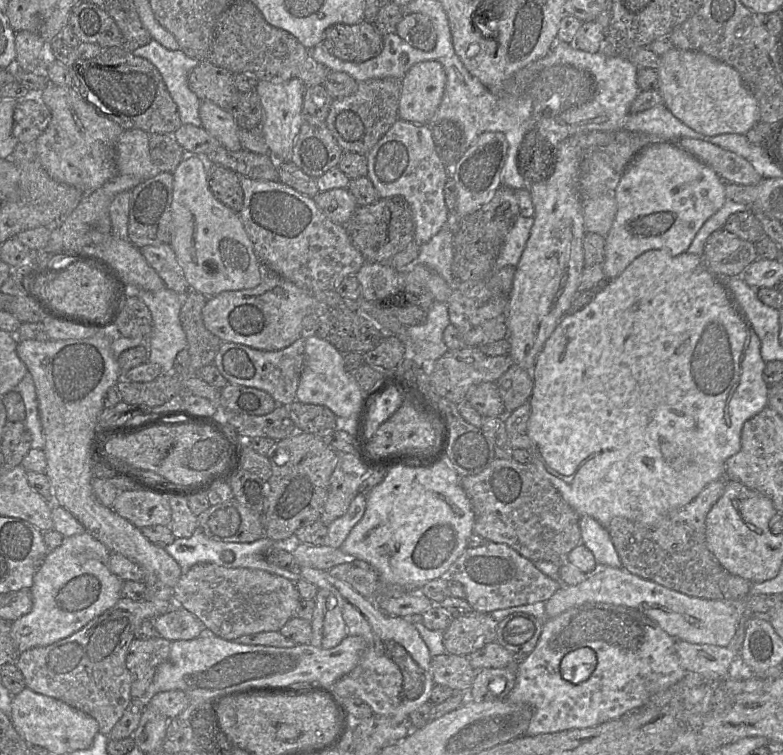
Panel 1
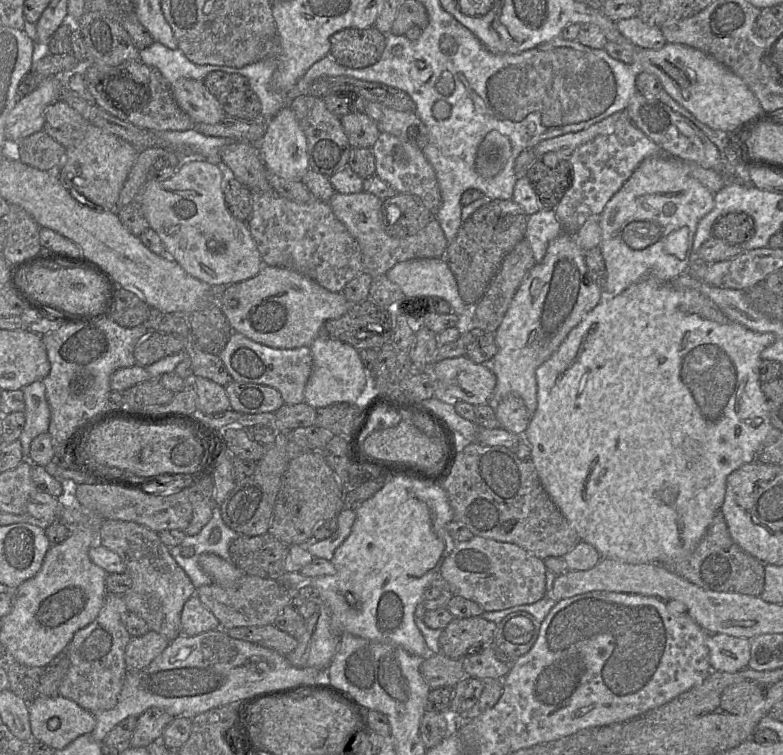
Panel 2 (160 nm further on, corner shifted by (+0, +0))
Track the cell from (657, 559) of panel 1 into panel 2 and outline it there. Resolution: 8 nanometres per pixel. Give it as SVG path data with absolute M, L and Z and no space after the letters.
M717 512L695 549L684 558L661 565L690 583L709 591L759 596L764 588L765 565L743 551L731 538L721 512Z

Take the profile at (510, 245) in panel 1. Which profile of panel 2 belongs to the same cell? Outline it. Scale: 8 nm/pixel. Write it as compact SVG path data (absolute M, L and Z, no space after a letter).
M541 208L528 216L524 238L528 240L537 263L545 256L549 242L562 233L555 209Z

